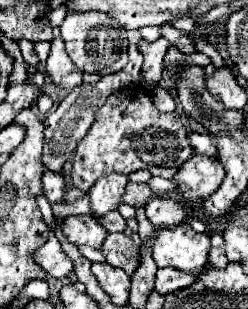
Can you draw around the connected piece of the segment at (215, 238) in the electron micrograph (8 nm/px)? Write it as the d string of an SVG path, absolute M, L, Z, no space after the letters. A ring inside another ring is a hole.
M213 234L211 236L211 248L209 248L209 264L213 268L225 268L227 266L227 256L223 252L223 236L221 234Z

